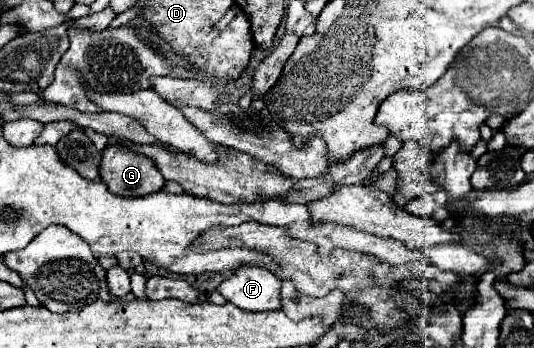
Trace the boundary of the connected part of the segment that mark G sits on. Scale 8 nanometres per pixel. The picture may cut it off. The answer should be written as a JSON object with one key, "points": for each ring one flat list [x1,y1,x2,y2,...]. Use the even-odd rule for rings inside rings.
{"points":[[113,142,103,150,101,180,117,196,147,196,165,186,155,162,135,154,121,142]]}

